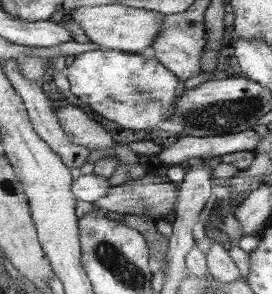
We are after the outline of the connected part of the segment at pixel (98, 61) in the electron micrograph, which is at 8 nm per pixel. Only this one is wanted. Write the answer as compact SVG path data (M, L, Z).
M105 49L85 51L75 56L67 69L70 90L79 104L87 103L89 109L99 117L114 121L128 131L157 130L160 121L174 115L173 101L179 102L183 92L187 92L187 83L160 61L155 65L155 59L145 59L135 52Z

